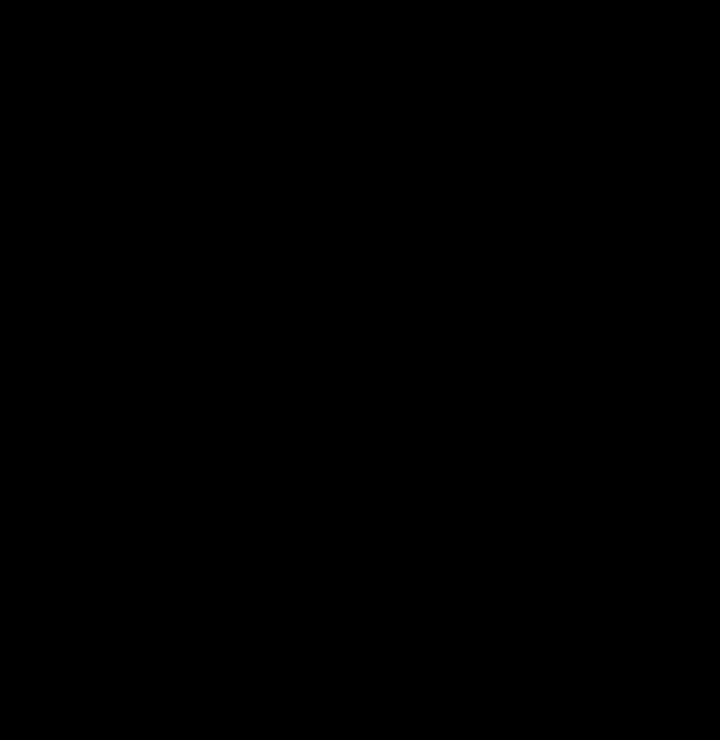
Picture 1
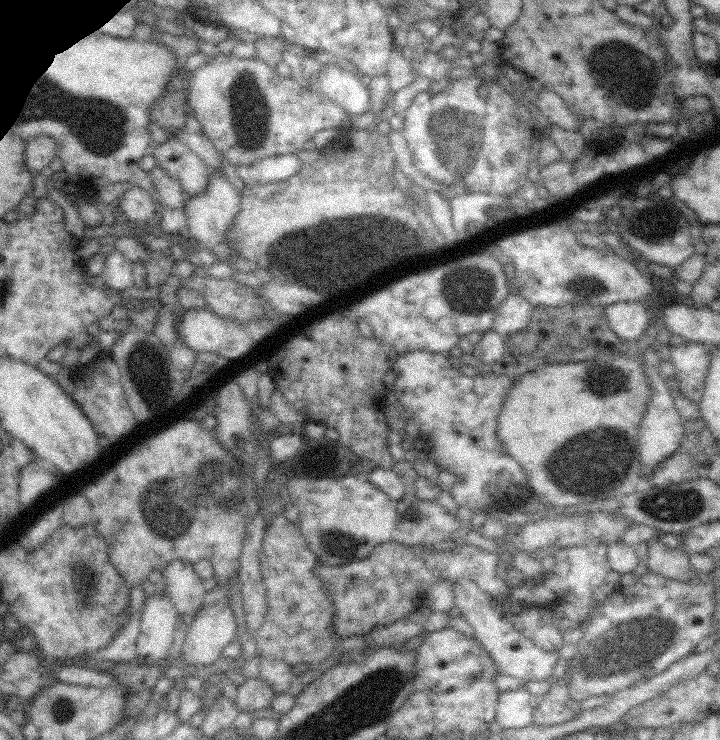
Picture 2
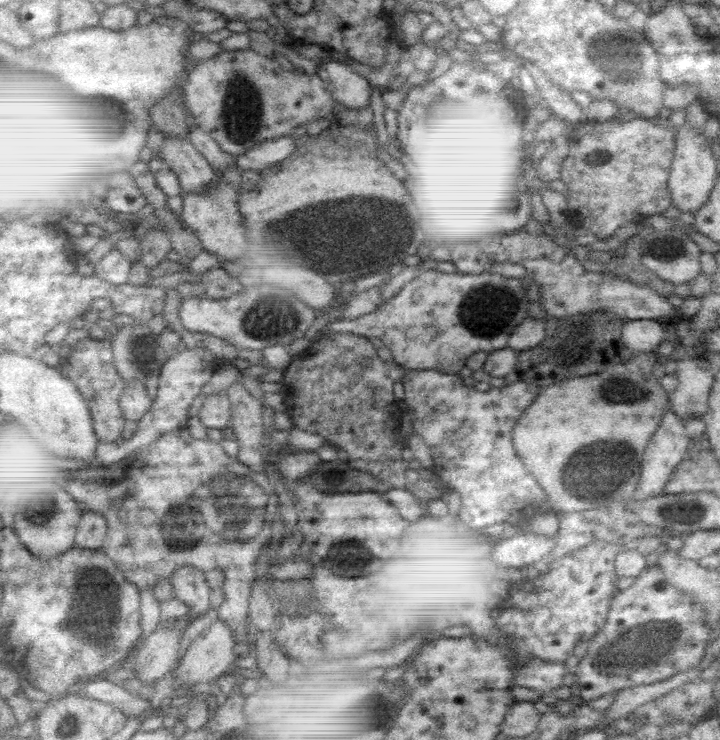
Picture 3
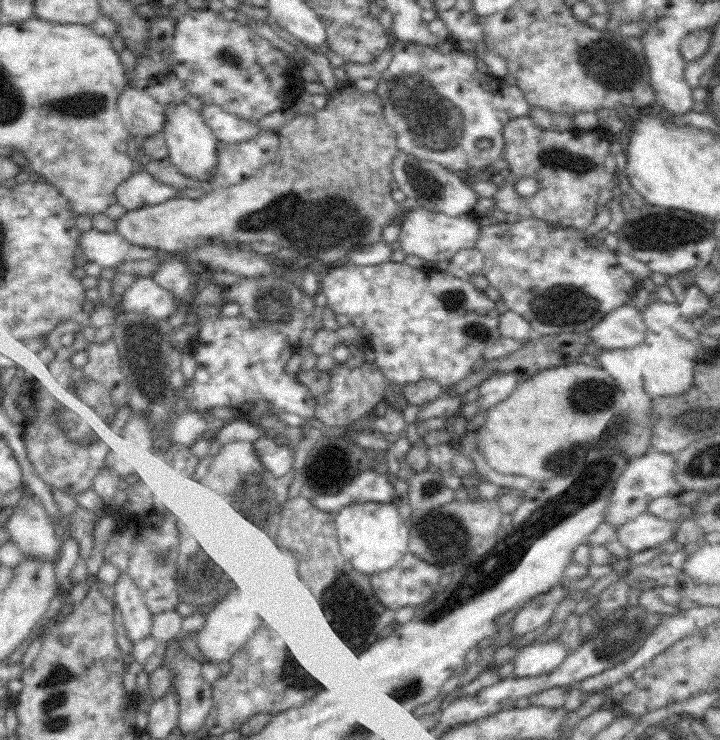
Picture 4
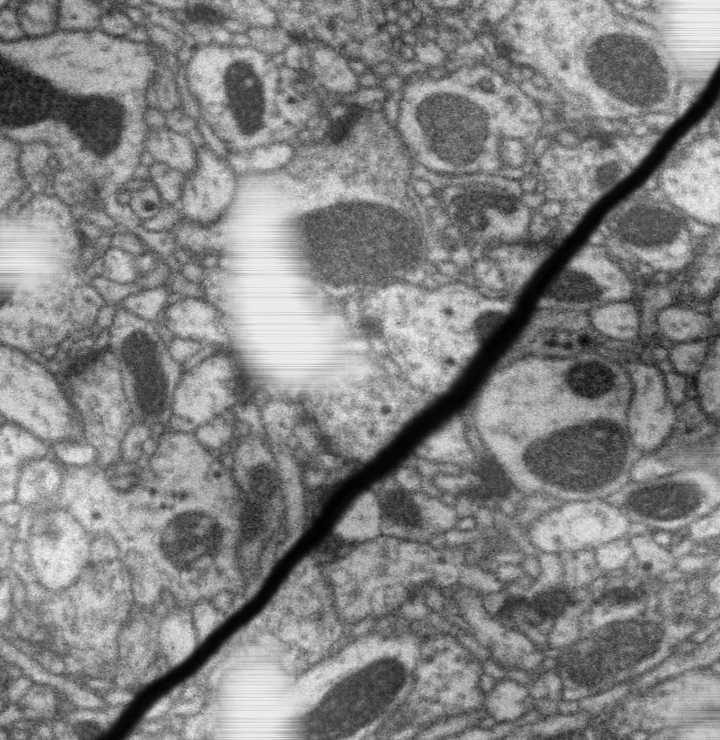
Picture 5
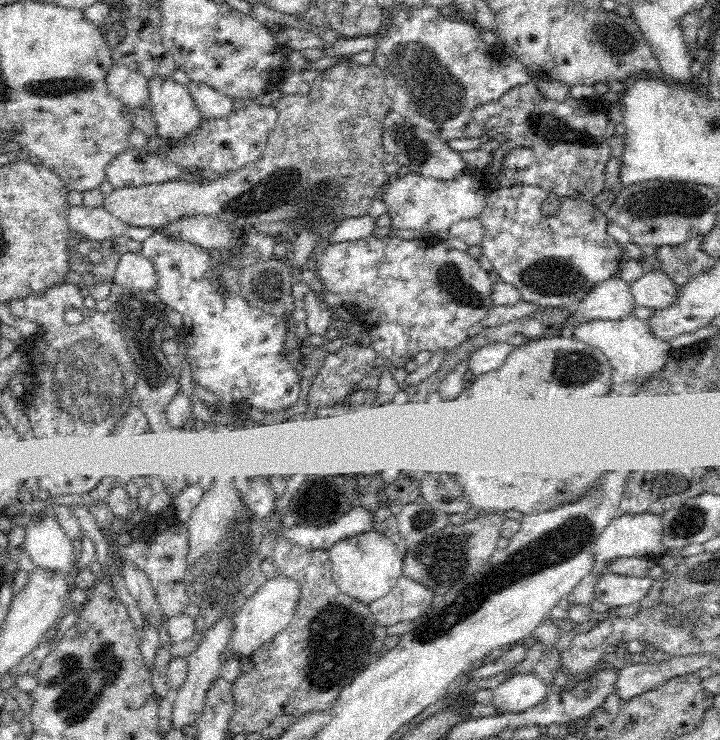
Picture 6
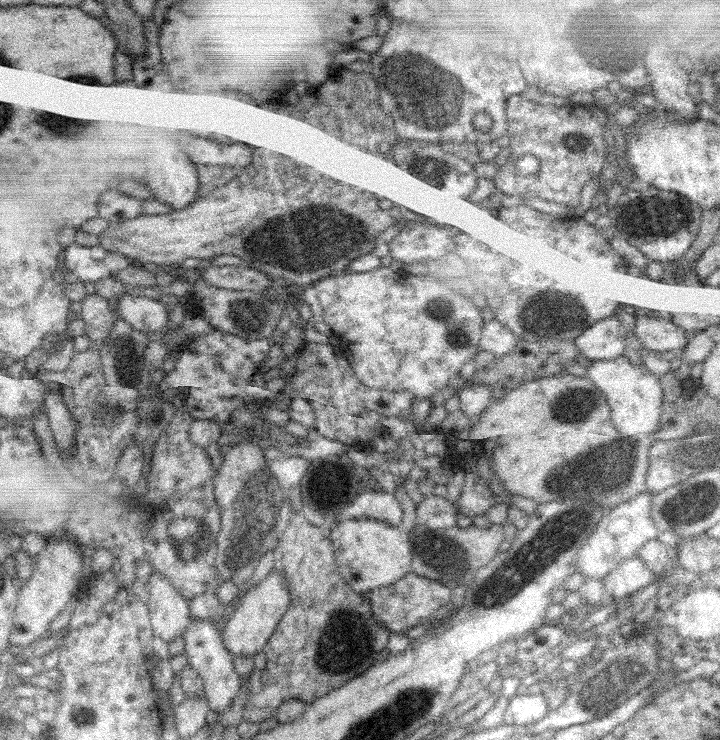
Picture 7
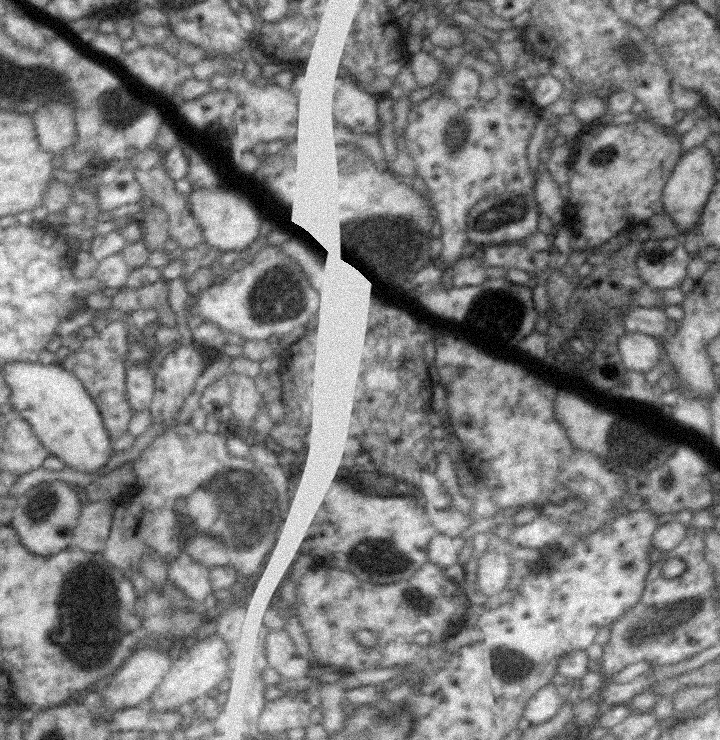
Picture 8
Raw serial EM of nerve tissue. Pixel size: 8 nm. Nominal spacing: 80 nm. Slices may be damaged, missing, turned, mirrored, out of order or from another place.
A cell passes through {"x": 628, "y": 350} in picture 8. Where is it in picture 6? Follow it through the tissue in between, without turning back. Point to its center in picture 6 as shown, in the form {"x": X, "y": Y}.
{"x": 610, "y": 301}

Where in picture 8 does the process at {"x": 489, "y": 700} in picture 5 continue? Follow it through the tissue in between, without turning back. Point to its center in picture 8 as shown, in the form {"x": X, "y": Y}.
{"x": 546, "y": 703}

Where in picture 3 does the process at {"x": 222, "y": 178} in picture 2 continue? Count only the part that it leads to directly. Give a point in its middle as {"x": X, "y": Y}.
{"x": 214, "y": 216}

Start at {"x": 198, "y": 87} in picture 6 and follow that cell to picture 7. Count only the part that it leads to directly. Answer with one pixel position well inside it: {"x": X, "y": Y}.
{"x": 202, "y": 152}

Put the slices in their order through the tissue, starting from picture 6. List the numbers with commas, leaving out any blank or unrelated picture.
6, 4, 7, 5, 2, 3, 8

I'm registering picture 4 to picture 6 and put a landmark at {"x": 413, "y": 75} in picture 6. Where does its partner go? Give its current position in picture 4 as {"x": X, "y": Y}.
{"x": 411, "y": 102}

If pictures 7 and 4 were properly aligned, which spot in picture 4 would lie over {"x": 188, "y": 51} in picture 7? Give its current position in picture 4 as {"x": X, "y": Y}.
{"x": 206, "y": 63}

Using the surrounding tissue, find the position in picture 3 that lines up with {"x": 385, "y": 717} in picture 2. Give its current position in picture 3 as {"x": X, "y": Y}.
{"x": 390, "y": 726}

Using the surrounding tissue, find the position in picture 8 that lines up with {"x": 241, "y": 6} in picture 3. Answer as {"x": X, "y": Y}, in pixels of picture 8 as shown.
{"x": 219, "y": 39}

